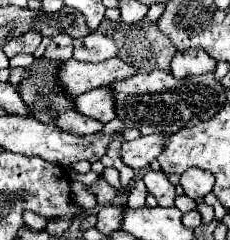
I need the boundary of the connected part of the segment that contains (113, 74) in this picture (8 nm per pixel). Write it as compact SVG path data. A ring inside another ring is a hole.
M119 57L103 61L103 63L81 63L77 59L69 59L61 65L59 71L59 85L69 95L83 95L85 91L105 87L113 81L127 79L139 73L129 63L121 61Z

